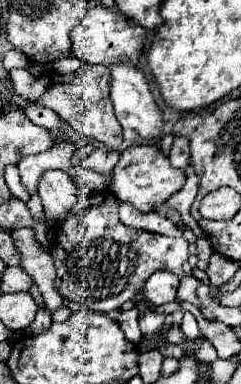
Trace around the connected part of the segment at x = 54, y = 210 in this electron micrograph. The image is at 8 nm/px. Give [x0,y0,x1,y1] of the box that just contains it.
[38,171,82,225]

